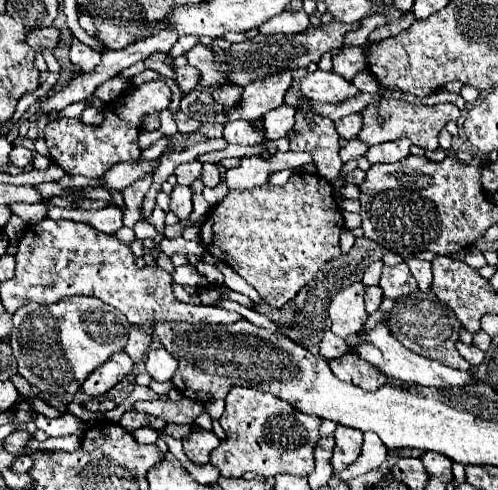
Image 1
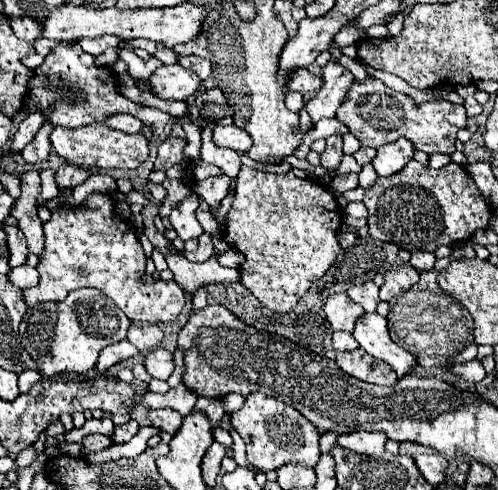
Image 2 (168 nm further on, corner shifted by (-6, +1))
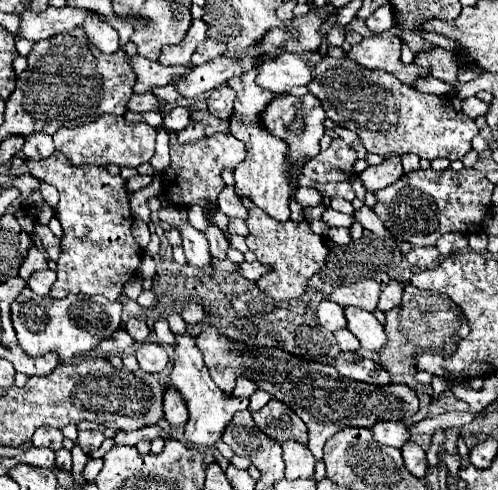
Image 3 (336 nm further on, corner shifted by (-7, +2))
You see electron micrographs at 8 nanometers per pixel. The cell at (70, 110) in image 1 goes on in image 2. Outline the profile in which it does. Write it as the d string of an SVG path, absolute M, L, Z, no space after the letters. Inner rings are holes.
M45 123L43 129L37 133L37 137L27 143L21 151L21 157L27 161L27 163L43 163L51 151L51 141L49 141L49 133L53 129L51 123Z

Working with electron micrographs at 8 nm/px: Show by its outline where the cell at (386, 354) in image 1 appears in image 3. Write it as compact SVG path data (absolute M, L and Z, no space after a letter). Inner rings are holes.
M344 306L346 328L360 340L366 350L380 350L386 344L384 326L376 320L376 316L368 310L360 310L356 306Z

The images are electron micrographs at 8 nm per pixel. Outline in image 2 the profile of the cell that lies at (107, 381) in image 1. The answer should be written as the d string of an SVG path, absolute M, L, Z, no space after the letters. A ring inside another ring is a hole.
M125 339L125 341L119 341L119 343L115 343L115 345L109 345L109 347L103 349L103 353L99 355L97 371L99 371L99 373L105 373L105 371L111 369L115 363L133 359L137 353L139 353L139 351L135 349L135 345L131 345L127 339Z

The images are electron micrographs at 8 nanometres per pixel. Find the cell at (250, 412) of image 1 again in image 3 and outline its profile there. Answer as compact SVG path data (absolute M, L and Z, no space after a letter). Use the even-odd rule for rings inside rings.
M270 400L258 412L252 412L256 426L260 426L274 440L296 440L300 444L308 444L308 428L306 424L280 400Z

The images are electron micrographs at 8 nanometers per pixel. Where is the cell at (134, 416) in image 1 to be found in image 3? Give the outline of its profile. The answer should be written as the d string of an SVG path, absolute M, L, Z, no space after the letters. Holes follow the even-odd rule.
M172 386L168 388L164 396L164 412L166 412L166 420L170 426L184 426L188 422L188 410L186 410L184 398Z

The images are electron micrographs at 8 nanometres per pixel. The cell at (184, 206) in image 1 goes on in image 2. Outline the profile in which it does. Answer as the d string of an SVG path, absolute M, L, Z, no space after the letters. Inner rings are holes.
M191 193L185 201L181 201L169 215L169 221L173 225L173 229L177 231L179 239L183 241L189 241L189 239L197 239L203 229L195 217L195 211L199 207L199 201L195 197L195 193Z

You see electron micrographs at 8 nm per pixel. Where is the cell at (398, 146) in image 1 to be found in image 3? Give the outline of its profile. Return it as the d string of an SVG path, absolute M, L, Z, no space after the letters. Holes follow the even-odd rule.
M386 158L378 166L368 166L364 172L360 172L360 180L368 192L378 192L386 188L388 184L394 184L396 180L402 178L402 164L400 158Z

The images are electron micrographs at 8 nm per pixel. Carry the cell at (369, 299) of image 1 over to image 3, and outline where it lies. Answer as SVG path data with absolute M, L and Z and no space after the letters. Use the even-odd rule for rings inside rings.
M366 278L356 284L340 286L332 290L332 294L328 294L326 300L332 300L340 306L356 306L356 308L374 312L378 296L380 296L380 284L374 278Z

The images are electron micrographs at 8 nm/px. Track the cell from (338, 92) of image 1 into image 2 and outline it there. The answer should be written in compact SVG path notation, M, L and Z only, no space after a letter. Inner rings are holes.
M299 69L299 73L295 73L295 77L291 79L291 91L315 93L321 87L323 87L323 77L311 75L307 69Z

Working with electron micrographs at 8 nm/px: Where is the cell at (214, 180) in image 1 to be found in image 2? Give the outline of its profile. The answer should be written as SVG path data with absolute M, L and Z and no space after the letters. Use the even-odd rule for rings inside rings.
M217 175L217 177L203 179L203 181L195 183L193 193L197 193L199 197L203 197L211 207L217 207L221 203L221 199L227 195L229 181L231 179L227 175Z

